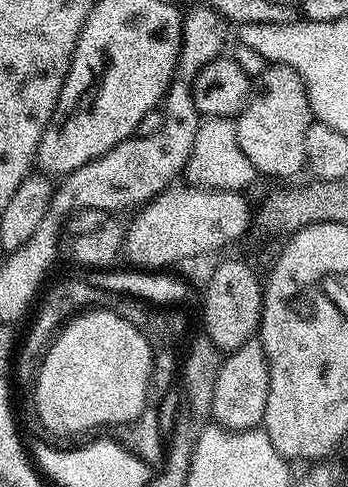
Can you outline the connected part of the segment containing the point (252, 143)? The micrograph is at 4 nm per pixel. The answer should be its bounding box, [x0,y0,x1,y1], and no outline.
[236,64,312,178]

